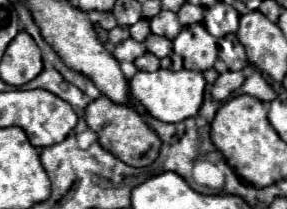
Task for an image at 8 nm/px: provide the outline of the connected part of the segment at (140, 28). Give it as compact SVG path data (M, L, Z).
M141 19L135 25L131 25L131 37L135 41L145 41L149 33L151 33L151 29L149 29L149 21L147 19Z

